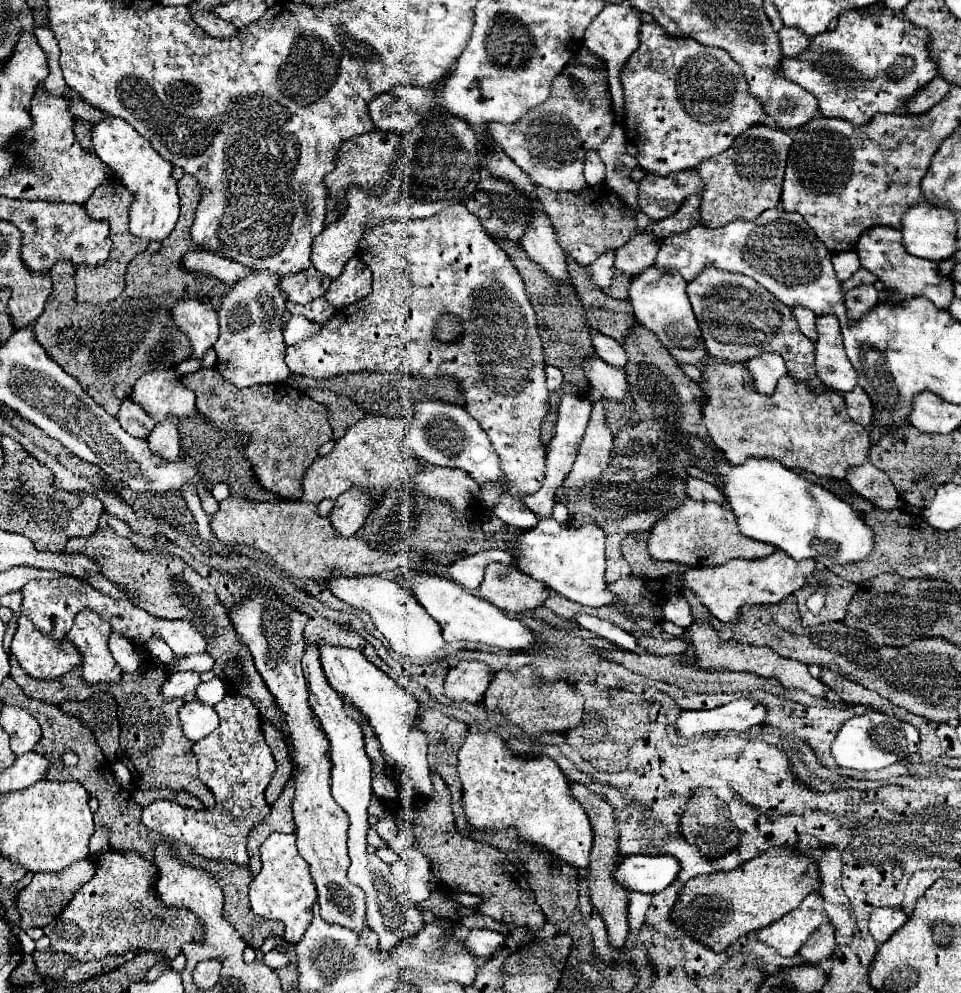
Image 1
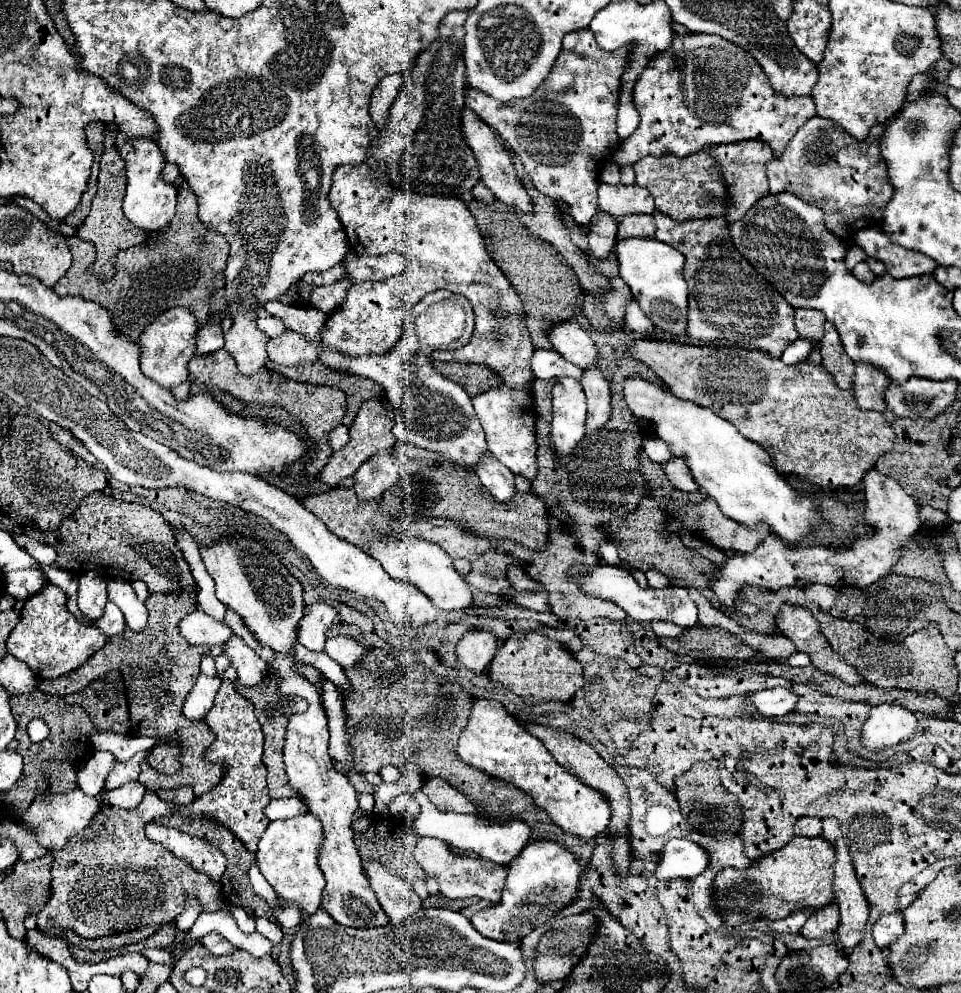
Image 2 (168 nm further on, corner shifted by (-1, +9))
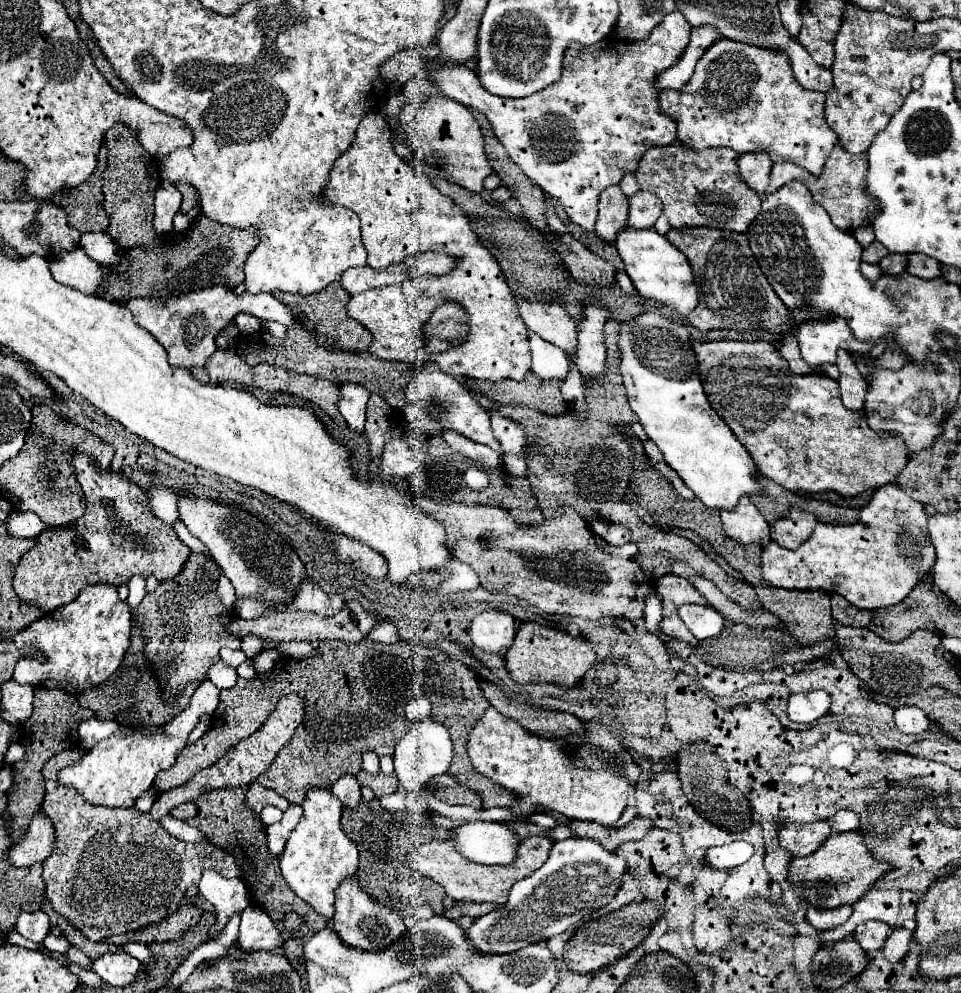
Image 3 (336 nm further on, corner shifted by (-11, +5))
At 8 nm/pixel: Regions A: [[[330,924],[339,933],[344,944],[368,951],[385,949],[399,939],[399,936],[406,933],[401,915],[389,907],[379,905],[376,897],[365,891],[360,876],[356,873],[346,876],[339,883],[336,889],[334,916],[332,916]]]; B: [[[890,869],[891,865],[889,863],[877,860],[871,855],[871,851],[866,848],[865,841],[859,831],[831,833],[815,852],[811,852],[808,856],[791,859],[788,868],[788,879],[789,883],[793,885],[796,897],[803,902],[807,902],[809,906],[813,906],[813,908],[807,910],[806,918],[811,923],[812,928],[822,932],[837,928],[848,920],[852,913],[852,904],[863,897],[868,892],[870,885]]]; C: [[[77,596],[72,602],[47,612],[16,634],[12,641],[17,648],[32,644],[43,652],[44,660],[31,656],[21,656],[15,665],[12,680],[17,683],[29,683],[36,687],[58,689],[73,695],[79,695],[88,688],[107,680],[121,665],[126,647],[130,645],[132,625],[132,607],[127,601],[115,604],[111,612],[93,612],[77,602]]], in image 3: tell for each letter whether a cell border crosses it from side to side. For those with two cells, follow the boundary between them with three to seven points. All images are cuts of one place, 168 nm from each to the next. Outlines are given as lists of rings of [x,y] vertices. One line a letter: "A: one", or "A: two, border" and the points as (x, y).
A: one
B: two, border (851, 906), (848, 904), (840, 905), (828, 910), (813, 908)
C: one

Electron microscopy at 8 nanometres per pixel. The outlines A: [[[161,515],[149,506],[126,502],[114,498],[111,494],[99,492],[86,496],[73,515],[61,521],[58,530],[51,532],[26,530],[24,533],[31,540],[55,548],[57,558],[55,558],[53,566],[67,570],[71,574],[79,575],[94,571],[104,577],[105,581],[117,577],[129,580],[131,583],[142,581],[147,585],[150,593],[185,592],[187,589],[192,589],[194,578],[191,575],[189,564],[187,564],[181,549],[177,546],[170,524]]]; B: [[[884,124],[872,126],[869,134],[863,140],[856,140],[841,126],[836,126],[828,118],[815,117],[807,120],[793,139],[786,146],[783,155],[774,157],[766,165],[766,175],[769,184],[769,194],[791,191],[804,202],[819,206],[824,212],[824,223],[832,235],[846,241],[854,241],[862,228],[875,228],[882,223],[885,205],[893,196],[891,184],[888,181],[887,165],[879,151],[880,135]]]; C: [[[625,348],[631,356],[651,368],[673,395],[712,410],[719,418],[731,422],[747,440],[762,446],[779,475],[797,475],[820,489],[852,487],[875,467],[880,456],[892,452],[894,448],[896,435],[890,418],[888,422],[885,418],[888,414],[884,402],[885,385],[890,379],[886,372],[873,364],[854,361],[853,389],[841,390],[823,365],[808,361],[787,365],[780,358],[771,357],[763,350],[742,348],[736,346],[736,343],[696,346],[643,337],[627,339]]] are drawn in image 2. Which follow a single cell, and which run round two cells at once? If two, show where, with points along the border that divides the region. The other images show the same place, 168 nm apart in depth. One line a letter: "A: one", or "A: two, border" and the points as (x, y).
A: one
B: one
C: two, border (852, 389), (855, 402), (861, 408), (885, 412)

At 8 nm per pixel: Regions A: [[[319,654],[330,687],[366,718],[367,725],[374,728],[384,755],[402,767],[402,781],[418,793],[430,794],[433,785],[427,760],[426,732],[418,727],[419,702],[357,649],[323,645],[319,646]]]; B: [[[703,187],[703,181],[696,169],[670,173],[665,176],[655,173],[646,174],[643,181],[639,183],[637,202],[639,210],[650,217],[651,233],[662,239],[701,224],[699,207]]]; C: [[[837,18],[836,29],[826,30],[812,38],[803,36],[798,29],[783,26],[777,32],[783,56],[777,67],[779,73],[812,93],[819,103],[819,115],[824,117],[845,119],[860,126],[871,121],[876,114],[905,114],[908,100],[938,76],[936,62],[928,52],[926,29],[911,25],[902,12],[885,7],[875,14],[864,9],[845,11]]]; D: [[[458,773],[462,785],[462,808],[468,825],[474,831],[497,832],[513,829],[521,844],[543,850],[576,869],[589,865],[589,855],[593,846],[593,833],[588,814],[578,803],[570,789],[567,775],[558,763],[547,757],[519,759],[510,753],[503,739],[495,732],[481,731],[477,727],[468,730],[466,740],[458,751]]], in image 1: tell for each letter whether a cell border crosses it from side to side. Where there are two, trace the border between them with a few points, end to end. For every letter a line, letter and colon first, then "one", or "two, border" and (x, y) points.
A: one
B: two, border (700, 194), (693, 193), (672, 214), (651, 222)
C: two, border (811, 38), (809, 45), (797, 55), (783, 57)
D: one

